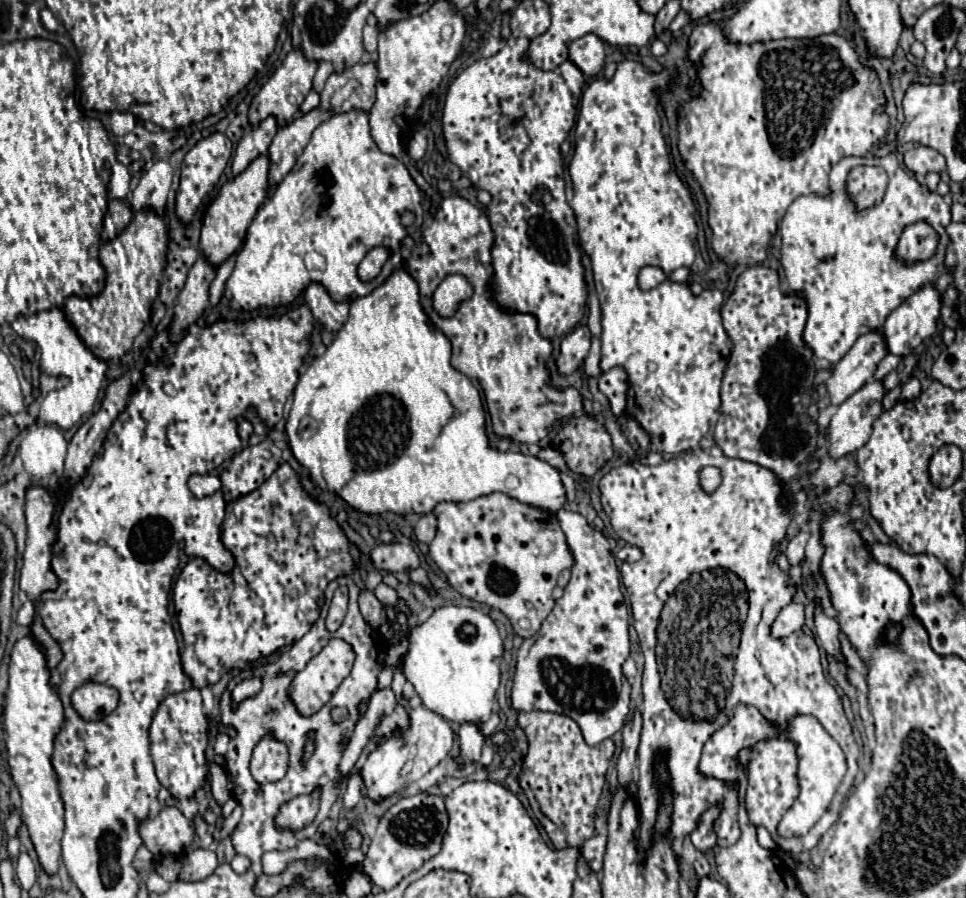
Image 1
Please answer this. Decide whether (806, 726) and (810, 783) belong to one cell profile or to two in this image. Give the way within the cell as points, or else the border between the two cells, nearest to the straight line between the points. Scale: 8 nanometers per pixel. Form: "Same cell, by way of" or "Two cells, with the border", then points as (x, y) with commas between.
Same cell, by way of (814, 755)

